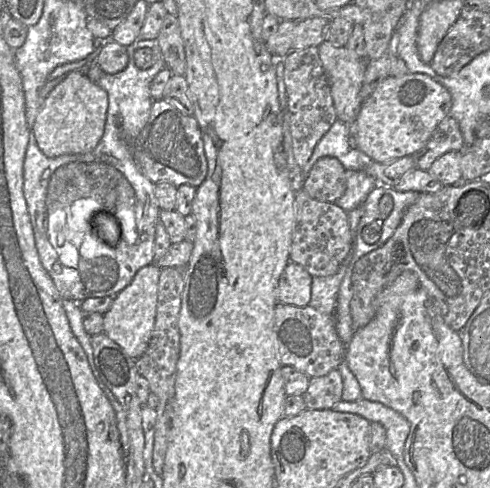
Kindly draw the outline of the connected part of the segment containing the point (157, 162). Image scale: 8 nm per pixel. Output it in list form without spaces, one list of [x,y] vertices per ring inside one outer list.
[[[163,99],[153,102],[148,122],[135,138],[131,146],[131,152],[141,172],[155,184],[169,182],[177,187],[191,185],[197,188],[205,181],[208,175],[208,161],[202,132],[196,118],[194,115],[184,115],[175,106]]]

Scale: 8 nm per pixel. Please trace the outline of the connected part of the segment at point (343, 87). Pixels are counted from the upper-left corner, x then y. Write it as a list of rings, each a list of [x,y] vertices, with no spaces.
[[[324,41],[318,46],[318,52],[330,85],[337,120],[344,121],[347,124],[353,123],[363,103],[360,90],[368,61],[360,57],[355,51],[345,46],[336,47],[328,41]]]

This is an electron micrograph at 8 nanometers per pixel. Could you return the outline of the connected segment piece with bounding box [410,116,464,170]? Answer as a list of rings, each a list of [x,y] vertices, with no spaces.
[[[451,116],[445,117],[434,129],[426,145],[416,154],[410,155],[416,158],[416,167],[420,170],[428,170],[432,163],[450,151],[459,151],[464,147],[464,138],[458,122]]]

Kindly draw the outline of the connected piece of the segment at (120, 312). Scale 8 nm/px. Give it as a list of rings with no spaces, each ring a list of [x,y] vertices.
[[[155,263],[141,268],[131,283],[114,297],[112,305],[104,314],[104,333],[133,359],[138,359],[147,350],[154,330],[161,271]]]

